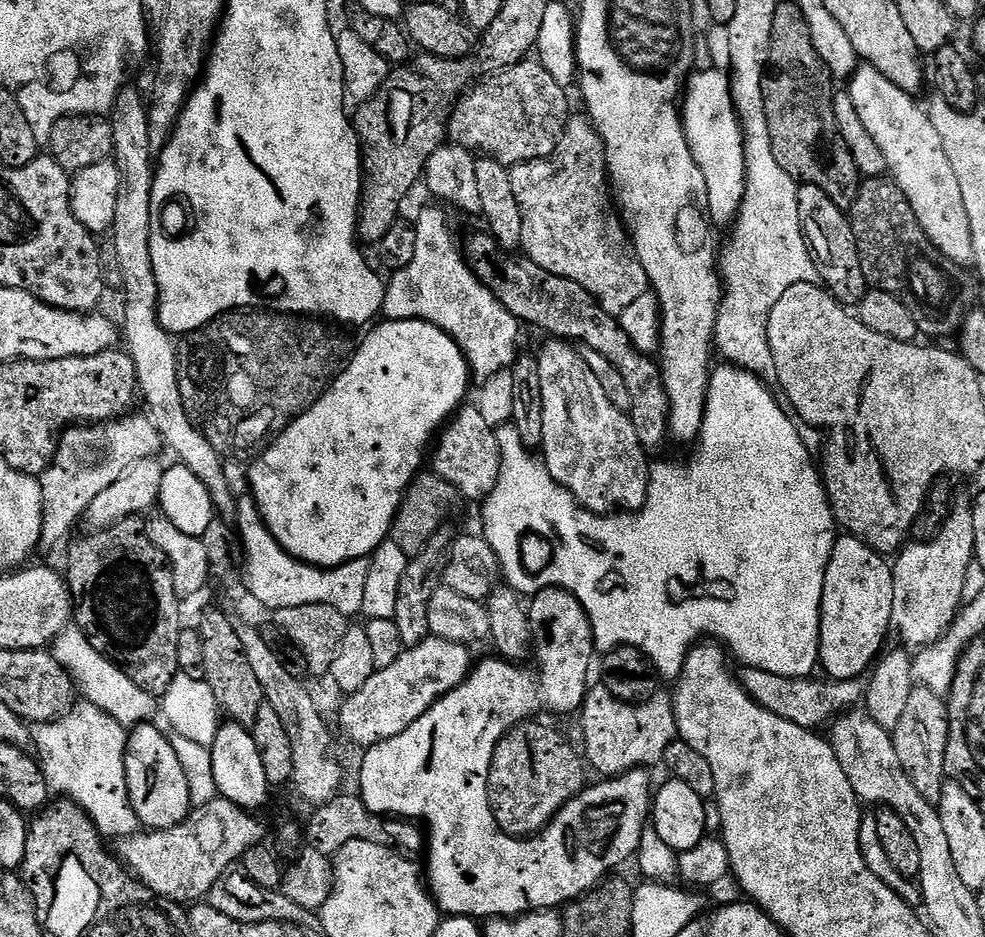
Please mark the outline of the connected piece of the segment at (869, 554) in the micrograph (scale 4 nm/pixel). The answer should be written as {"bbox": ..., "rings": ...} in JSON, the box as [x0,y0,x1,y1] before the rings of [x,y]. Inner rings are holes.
{"bbox":[821,534,898,680],"rings":[[[851,534],[841,535],[836,543],[834,584],[836,580],[836,592],[840,595],[840,609],[829,624],[827,621],[823,625],[821,641],[822,668],[828,671],[825,673],[831,679],[855,680],[863,677],[865,675],[863,672],[868,667],[871,669],[877,663],[881,653],[885,651],[884,643],[887,642],[888,631],[892,628],[892,615],[895,612],[897,615],[898,612],[898,576],[893,565],[891,568],[880,556],[883,555],[867,540],[861,540]]]}

